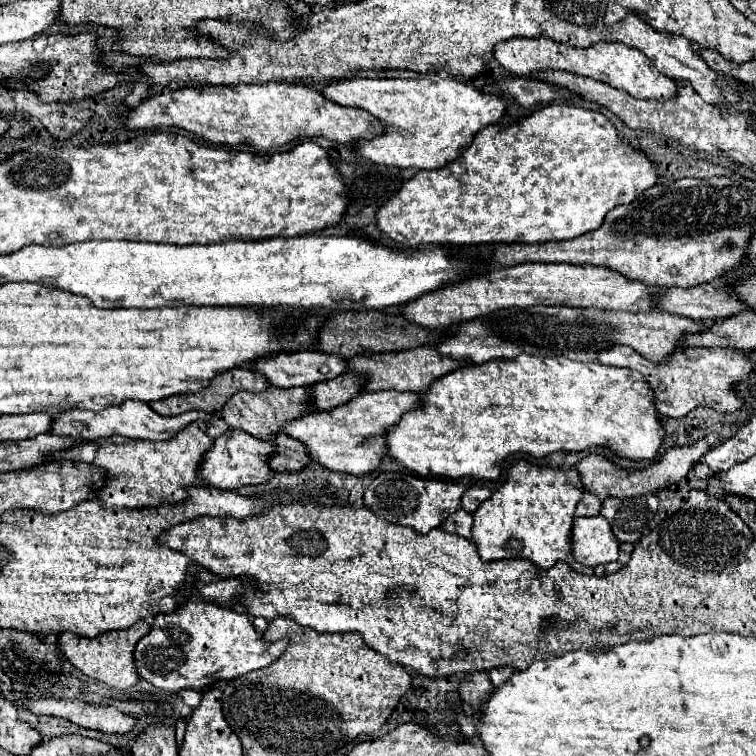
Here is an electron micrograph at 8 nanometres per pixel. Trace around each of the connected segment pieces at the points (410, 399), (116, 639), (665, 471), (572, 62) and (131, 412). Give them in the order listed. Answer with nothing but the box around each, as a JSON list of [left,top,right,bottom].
[[283,391,421,475],[57,621,151,689],[577,435,721,499],[495,39,677,99],[51,399,209,441]]

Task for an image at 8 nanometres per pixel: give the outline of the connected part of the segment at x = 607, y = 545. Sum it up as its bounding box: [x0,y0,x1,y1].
[571,517,619,567]

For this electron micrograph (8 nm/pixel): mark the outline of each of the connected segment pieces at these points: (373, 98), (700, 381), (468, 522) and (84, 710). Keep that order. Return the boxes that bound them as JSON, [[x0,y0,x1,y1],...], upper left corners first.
[[321,75,505,169],[597,345,751,417],[441,509,473,539],[27,699,135,733]]

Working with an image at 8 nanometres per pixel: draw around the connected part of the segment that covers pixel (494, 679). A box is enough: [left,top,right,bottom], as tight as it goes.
[489,669,513,687]

